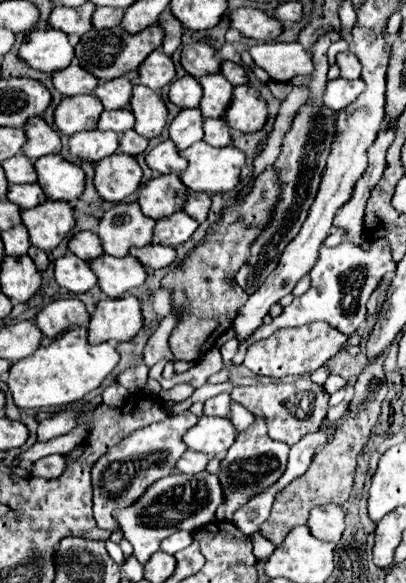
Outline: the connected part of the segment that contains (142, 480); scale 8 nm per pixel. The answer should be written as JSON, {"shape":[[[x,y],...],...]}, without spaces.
{"shape":[[[192,412],[168,416],[164,422],[150,424],[146,428],[140,428],[126,436],[120,444],[110,448],[92,468],[92,488],[94,488],[94,518],[98,522],[98,528],[116,532],[120,530],[118,520],[114,518],[114,510],[128,508],[128,504],[134,504],[150,484],[156,480],[172,474],[176,460],[186,452],[184,434],[198,422],[198,418]]]}

